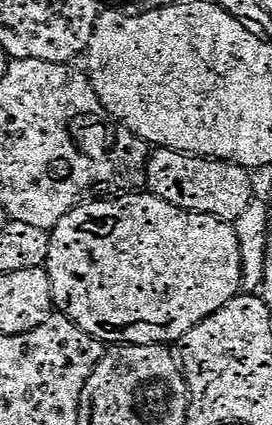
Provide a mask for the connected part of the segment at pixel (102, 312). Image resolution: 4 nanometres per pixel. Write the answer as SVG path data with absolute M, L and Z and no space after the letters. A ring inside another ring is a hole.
M146 190L119 194L114 198L95 199L74 208L69 214L65 214L65 218L61 218L57 222L57 226L50 229L51 245L49 246L49 258L45 265L46 272L51 279L54 307L68 320L81 326L81 330L85 330L93 338L103 341L107 346L116 344L166 344L171 346L174 345L174 340L175 343L182 341L183 336L189 334L189 330L193 330L205 318L209 318L217 310L221 310L234 296L240 295L241 289L244 287L242 250L238 242L238 235L235 233L234 223L209 214L186 212L161 198L152 196Z

